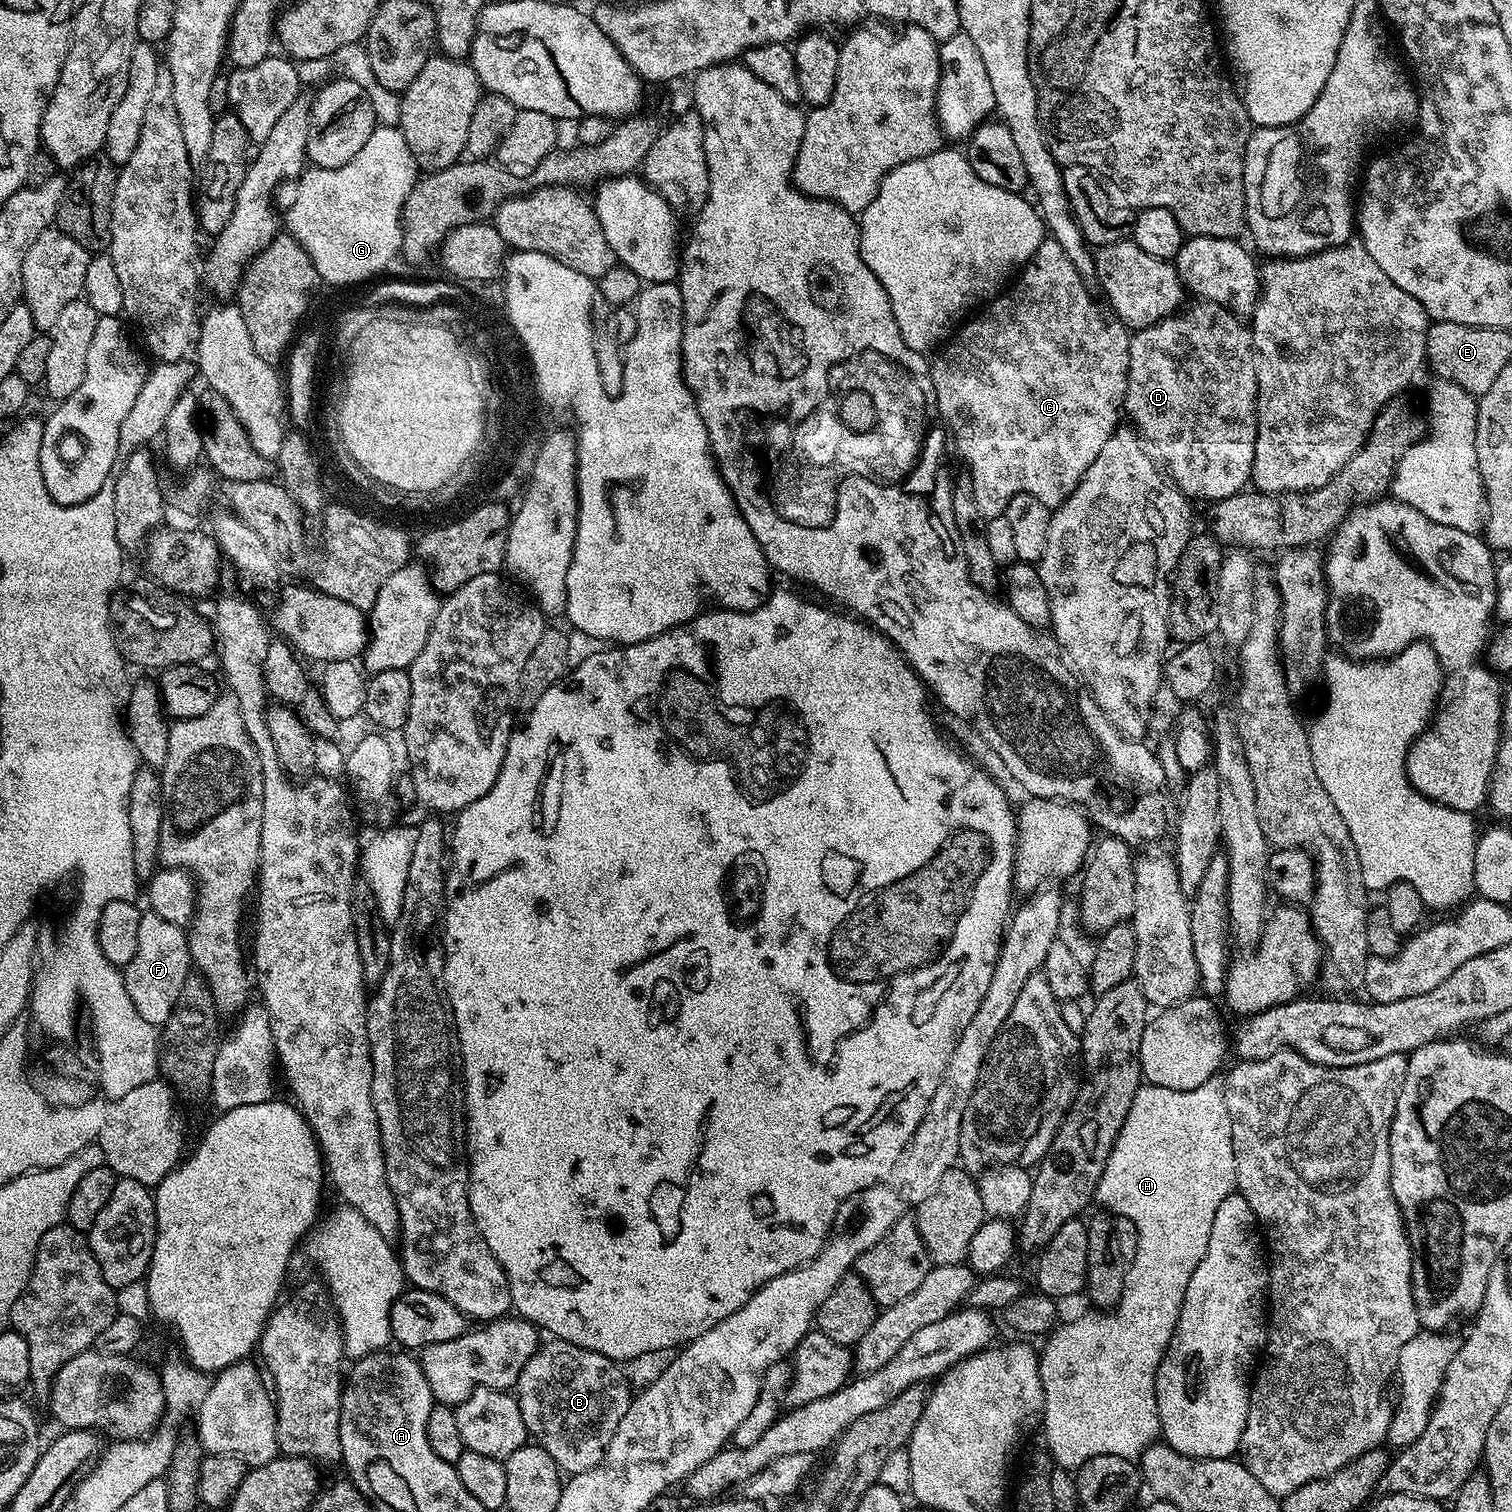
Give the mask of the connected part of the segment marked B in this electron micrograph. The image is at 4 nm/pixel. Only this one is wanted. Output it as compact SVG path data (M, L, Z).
M555 1338L541 1343L530 1362L522 1366L522 1374L518 1374L514 1389L522 1410L522 1422L526 1422L529 1437L548 1451L561 1473L575 1474L598 1466L606 1446L610 1446L610 1438L614 1438L614 1430L618 1430L618 1422L622 1422L622 1414L626 1414L634 1395L633 1389L628 1389L628 1380L620 1368L623 1367L617 1361L594 1350Z

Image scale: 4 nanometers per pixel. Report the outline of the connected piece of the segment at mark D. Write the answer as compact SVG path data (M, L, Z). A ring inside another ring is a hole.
M1196 302L1193 308L1185 307L1175 316L1167 316L1154 326L1141 328L1131 333L1128 342L1128 385L1124 395L1123 411L1134 425L1137 432L1153 449L1160 451L1159 459L1164 459L1163 467L1168 467L1167 475L1171 483L1175 484L1185 496L1205 496L1208 502L1225 500L1236 492L1245 491L1252 479L1252 467L1254 466L1254 444L1256 442L1256 371L1254 370L1254 358L1252 357L1252 334L1249 325L1241 317L1235 316L1228 308L1221 304Z

